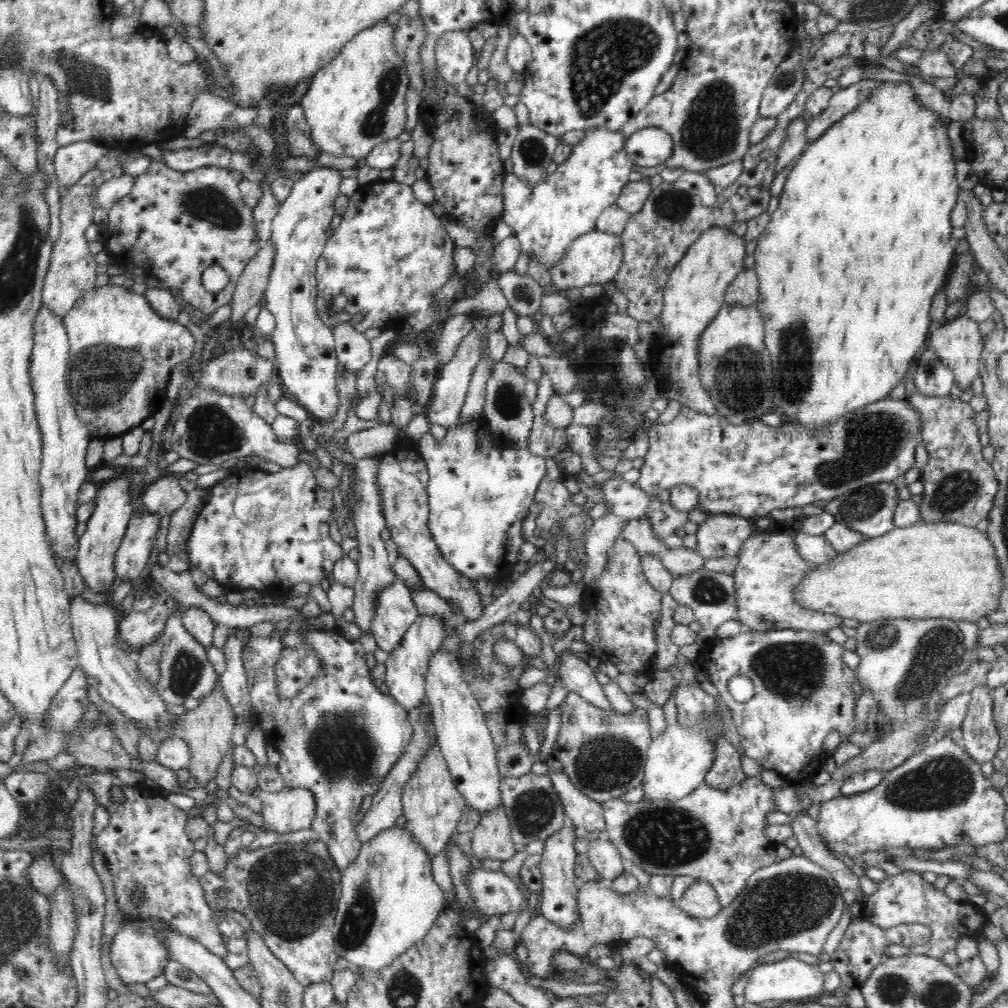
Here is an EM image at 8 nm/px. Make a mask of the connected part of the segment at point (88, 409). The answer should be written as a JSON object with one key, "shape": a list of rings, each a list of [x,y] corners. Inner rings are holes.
{"shape":[[[108,284],[86,292],[65,314],[63,323],[69,338],[67,392],[80,422],[93,436],[103,439],[119,437],[158,414],[172,368],[188,360],[194,352],[194,337],[184,324],[162,318],[144,295],[120,286]]]}

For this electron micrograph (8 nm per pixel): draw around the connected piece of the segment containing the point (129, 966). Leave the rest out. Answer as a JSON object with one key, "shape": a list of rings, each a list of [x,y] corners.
{"shape":[[[125,922],[116,933],[110,946],[110,960],[120,980],[125,985],[146,983],[160,974],[164,974],[166,965],[172,960],[163,938],[165,932],[172,929],[168,924],[159,922]]]}

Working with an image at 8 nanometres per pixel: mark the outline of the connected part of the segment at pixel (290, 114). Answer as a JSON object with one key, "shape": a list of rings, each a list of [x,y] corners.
{"shape":[[[295,104],[287,112],[285,125],[288,132],[288,152],[292,157],[305,156],[313,160],[321,155],[321,151],[312,141],[310,127],[301,104]]]}

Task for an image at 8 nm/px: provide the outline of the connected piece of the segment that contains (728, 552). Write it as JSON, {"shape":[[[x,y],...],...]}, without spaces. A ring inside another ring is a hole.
{"shape":[[[710,515],[696,531],[696,549],[705,559],[736,556],[742,545],[754,534],[751,519],[734,515]]]}

